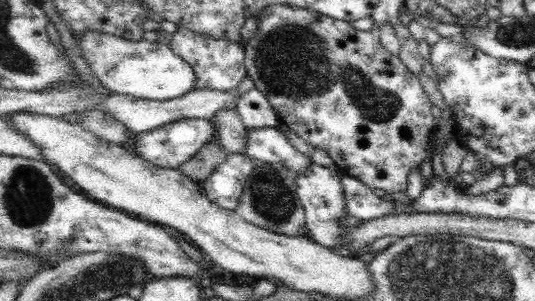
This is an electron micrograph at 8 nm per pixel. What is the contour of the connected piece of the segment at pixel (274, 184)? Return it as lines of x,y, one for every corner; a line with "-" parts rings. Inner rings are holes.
263,163
261,167
254,167
254,170
247,176
241,198
234,211
244,221
255,226
277,234
297,236
297,232
305,224
306,218
303,205
297,196
296,187
293,175
289,175
285,171
277,171
275,167
269,168
267,163

